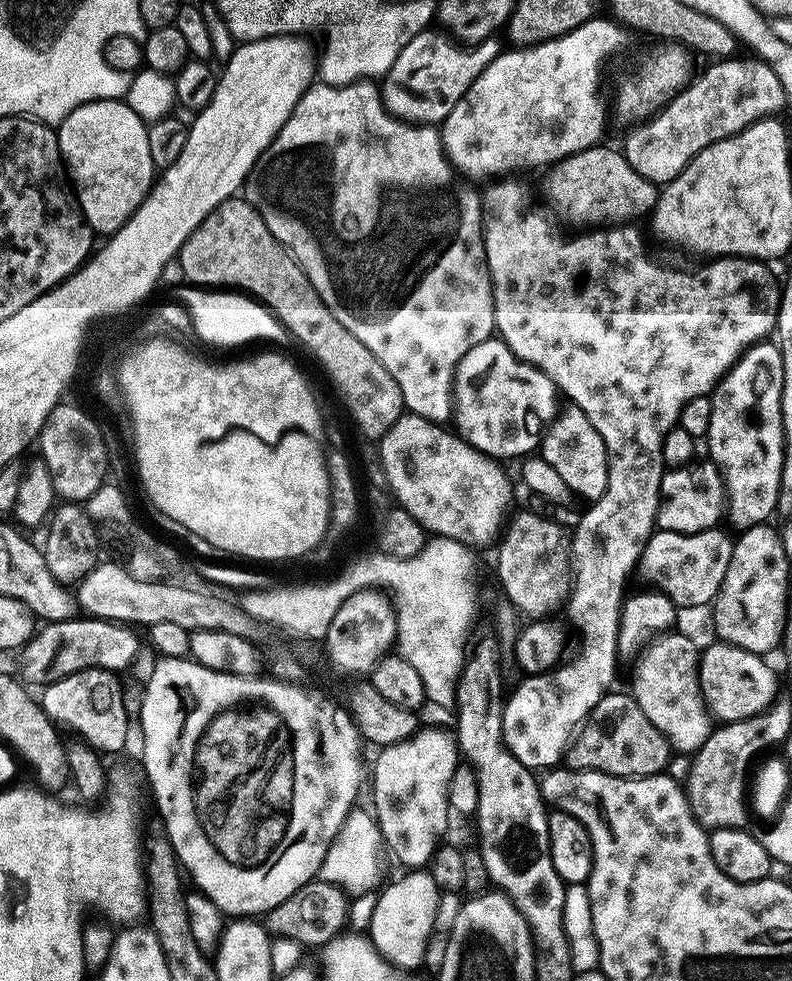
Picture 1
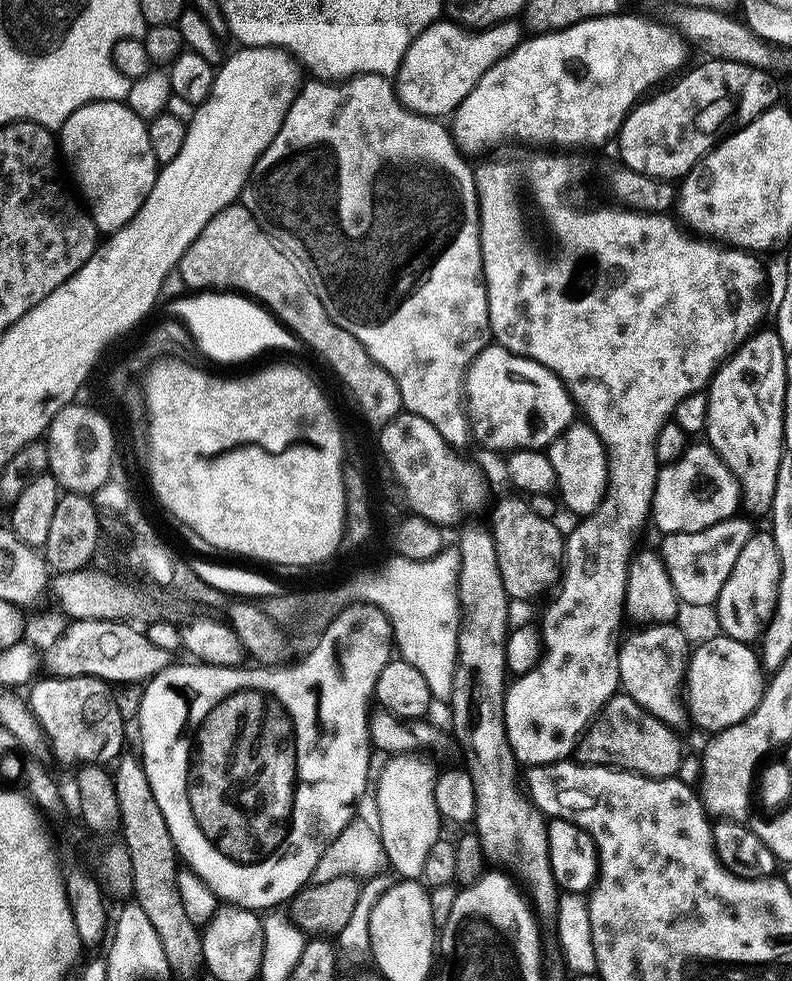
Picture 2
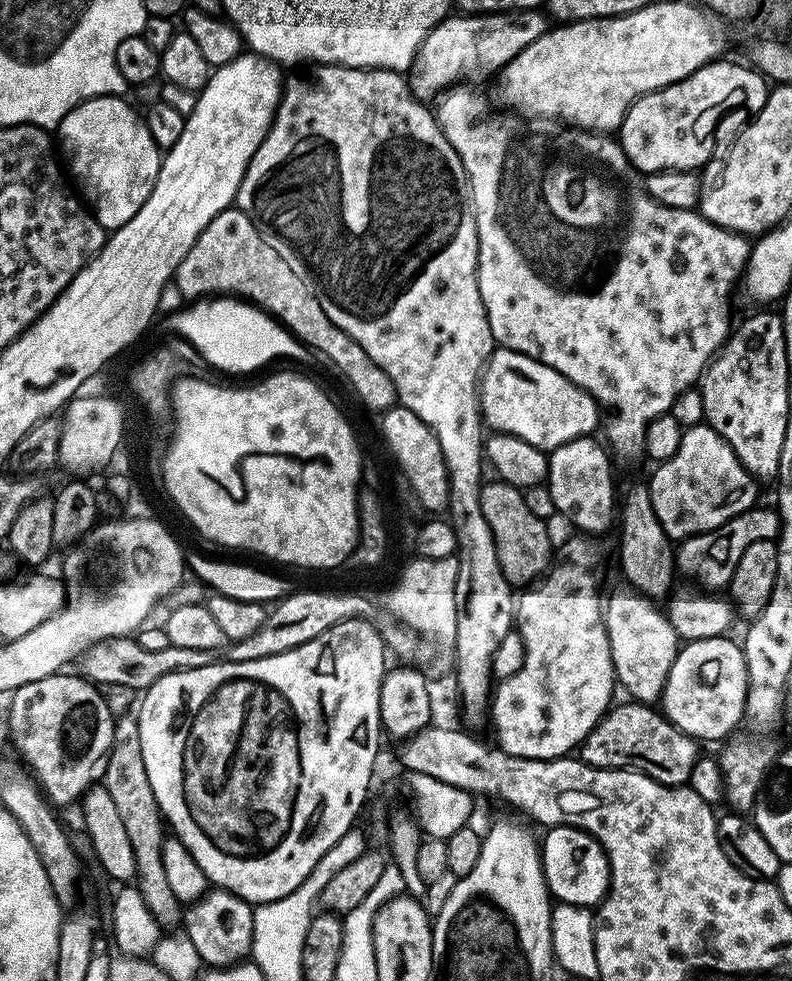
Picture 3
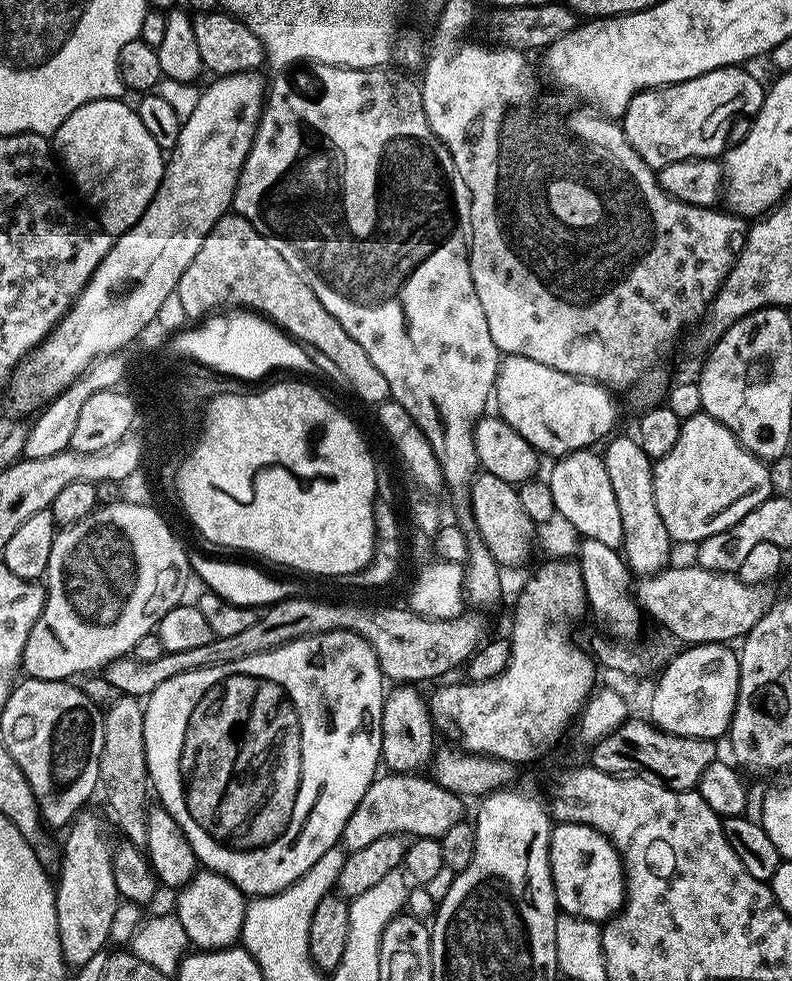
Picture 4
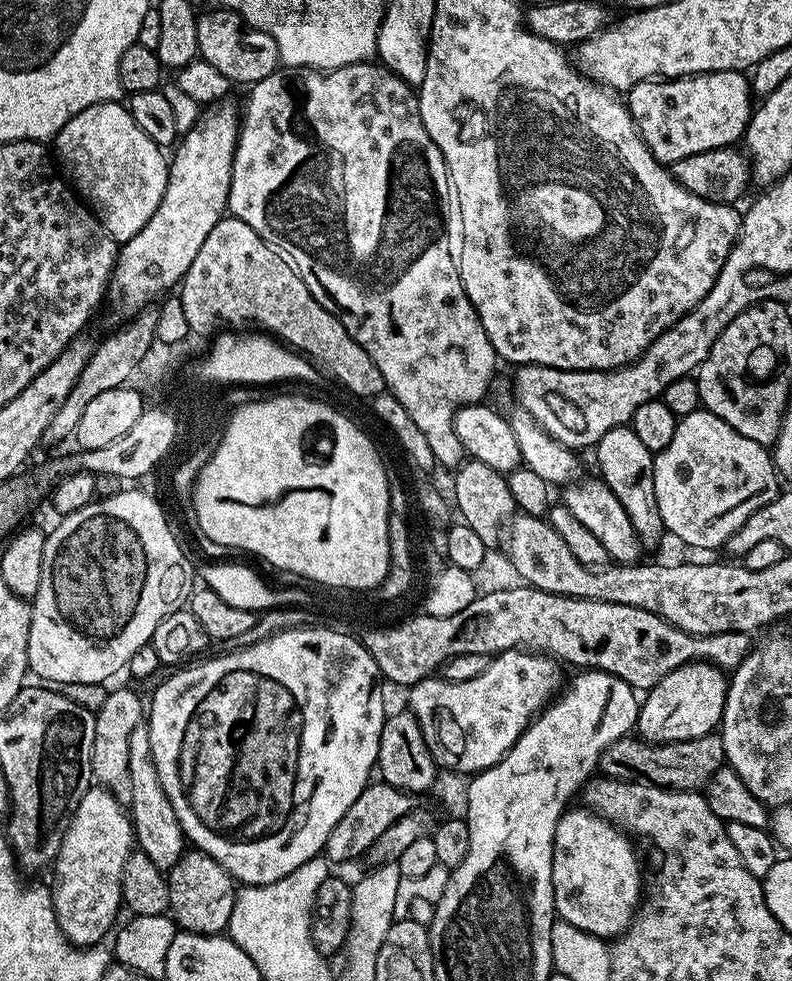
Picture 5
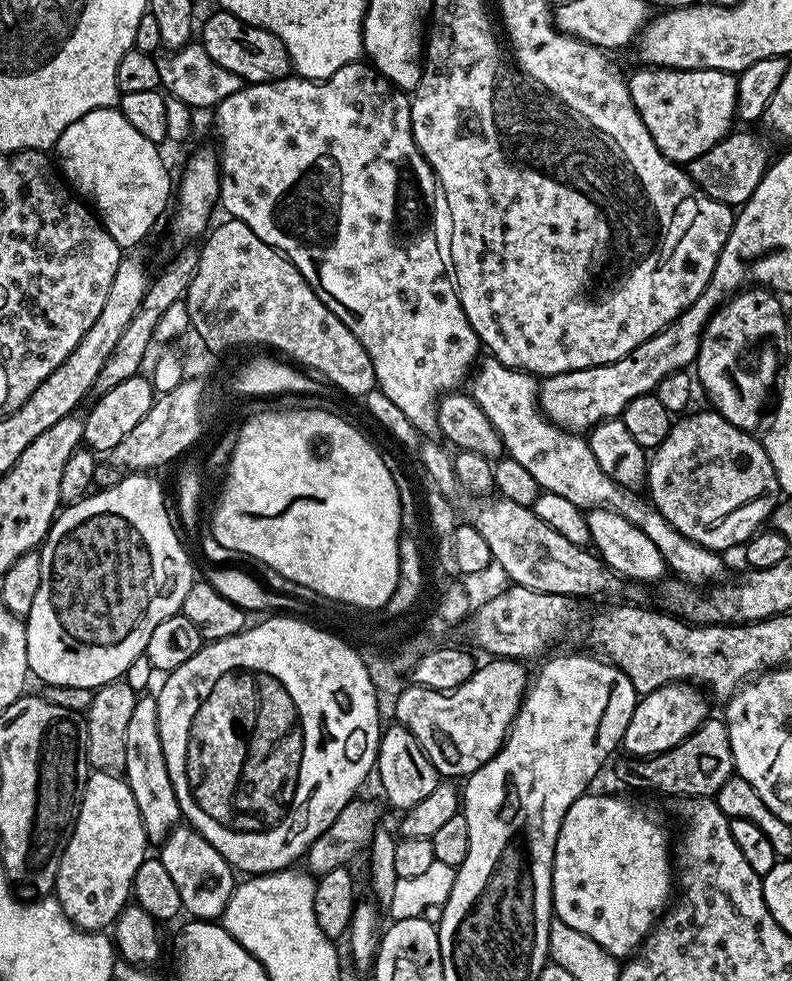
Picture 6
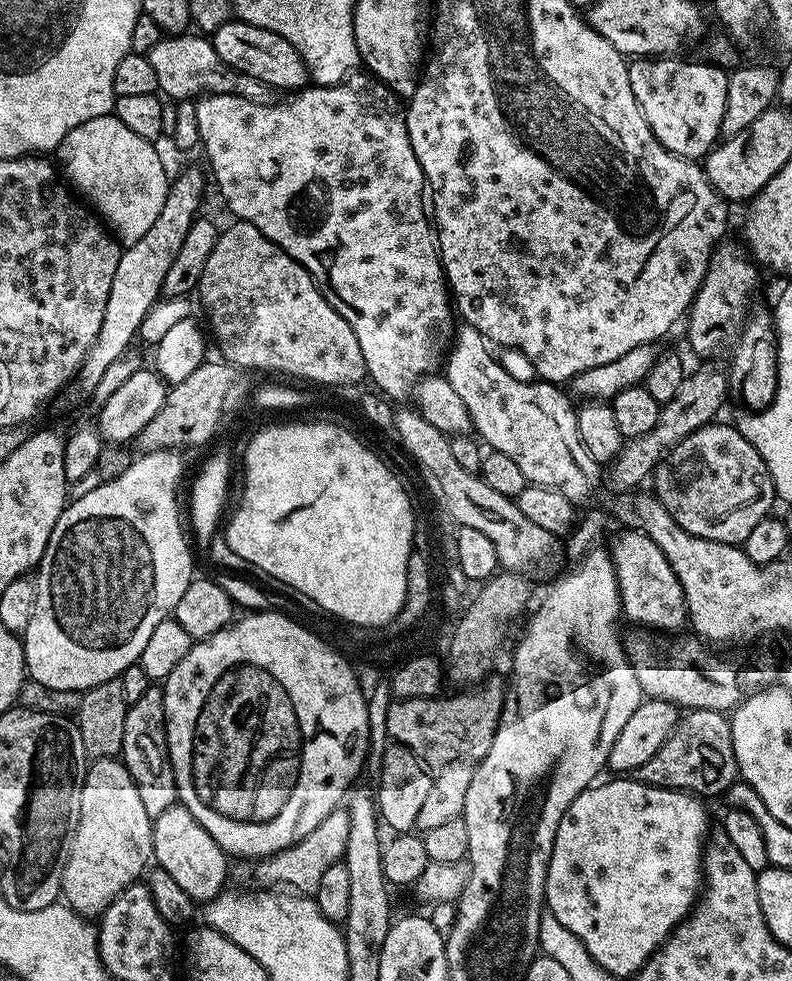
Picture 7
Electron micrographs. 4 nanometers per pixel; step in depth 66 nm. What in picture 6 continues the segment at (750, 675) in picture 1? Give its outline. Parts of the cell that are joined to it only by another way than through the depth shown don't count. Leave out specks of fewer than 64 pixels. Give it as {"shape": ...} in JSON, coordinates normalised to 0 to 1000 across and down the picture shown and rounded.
{"shape":[[[872,695],[842,697],[824,705],[812,706],[803,715],[801,728],[795,728],[795,740],[790,740],[785,755],[787,766],[793,766],[789,768],[798,773],[817,773],[856,760],[895,733],[893,713],[895,710]]]}

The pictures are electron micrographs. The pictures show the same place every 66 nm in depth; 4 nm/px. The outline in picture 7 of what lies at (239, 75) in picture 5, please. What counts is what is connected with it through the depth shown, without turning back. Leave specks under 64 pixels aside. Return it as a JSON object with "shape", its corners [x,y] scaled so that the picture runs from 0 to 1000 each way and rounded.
{"shape":[[[290,18],[266,33],[265,40],[285,67],[314,76],[340,91],[378,92],[390,85],[389,69],[381,55],[376,55],[376,51],[371,51],[371,47],[366,47],[356,35],[346,35],[346,31],[331,31],[331,27],[316,27],[308,20]]]}

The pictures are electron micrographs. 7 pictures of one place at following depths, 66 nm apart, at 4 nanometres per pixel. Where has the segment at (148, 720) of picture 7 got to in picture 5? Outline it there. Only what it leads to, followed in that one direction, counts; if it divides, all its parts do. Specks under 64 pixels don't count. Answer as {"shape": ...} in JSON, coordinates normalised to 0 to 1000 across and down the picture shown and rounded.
{"shape":[[[182,740],[164,748],[164,791],[167,793],[164,831],[167,845],[172,848],[172,860],[176,867],[182,869],[184,875],[189,875],[197,884],[215,887],[232,873],[235,853],[230,846],[230,838],[225,838],[225,830],[220,830],[220,822],[215,820],[215,813],[205,803],[192,772],[189,748]]]}

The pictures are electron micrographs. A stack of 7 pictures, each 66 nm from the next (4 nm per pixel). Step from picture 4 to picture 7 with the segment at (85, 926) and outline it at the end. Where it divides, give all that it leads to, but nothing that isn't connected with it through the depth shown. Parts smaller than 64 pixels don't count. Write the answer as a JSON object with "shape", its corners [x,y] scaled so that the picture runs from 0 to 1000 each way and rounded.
{"shape":[[[155,774],[115,776],[106,790],[98,846],[91,855],[83,887],[78,887],[76,907],[85,925],[104,935],[124,936],[150,909],[176,898],[187,877],[189,881],[193,876],[192,838]]]}

